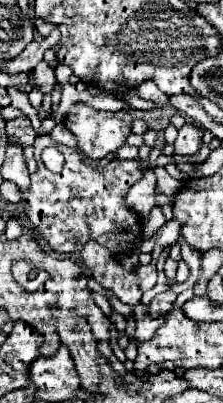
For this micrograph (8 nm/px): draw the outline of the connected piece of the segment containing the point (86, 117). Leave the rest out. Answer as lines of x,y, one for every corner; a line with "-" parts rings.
83,102
71,106
65,116
65,126
75,134
77,148
89,158
105,158
123,146
131,132
131,114
127,110
105,112

